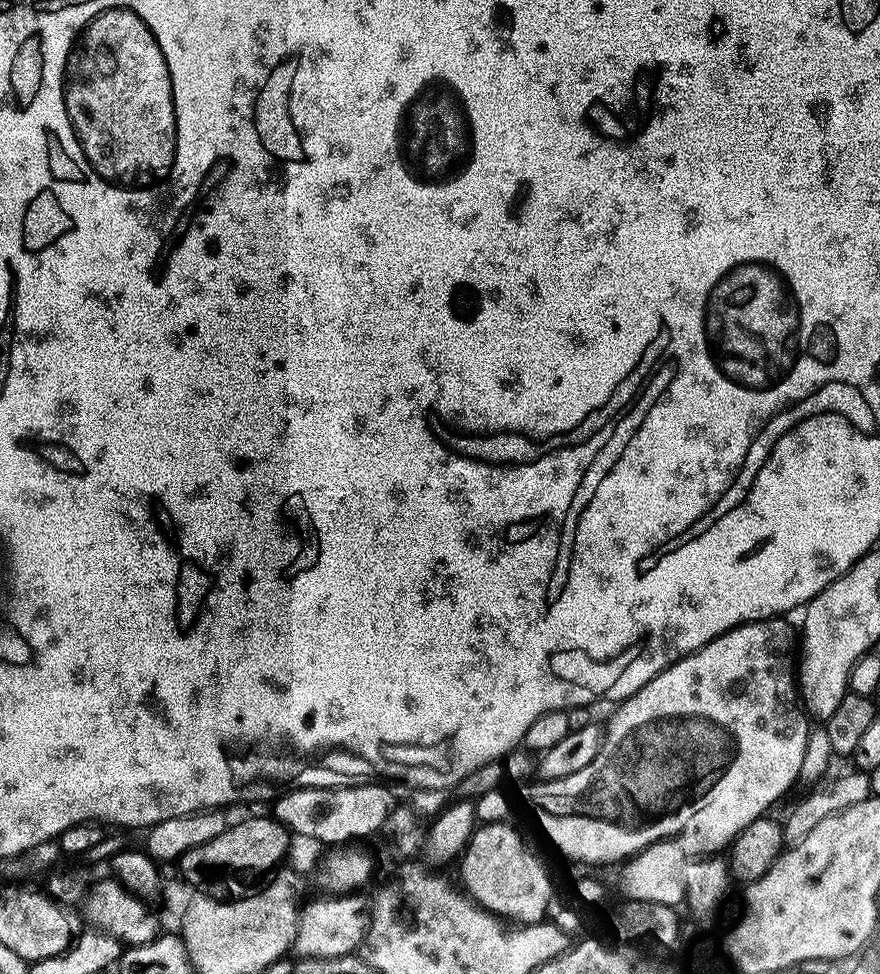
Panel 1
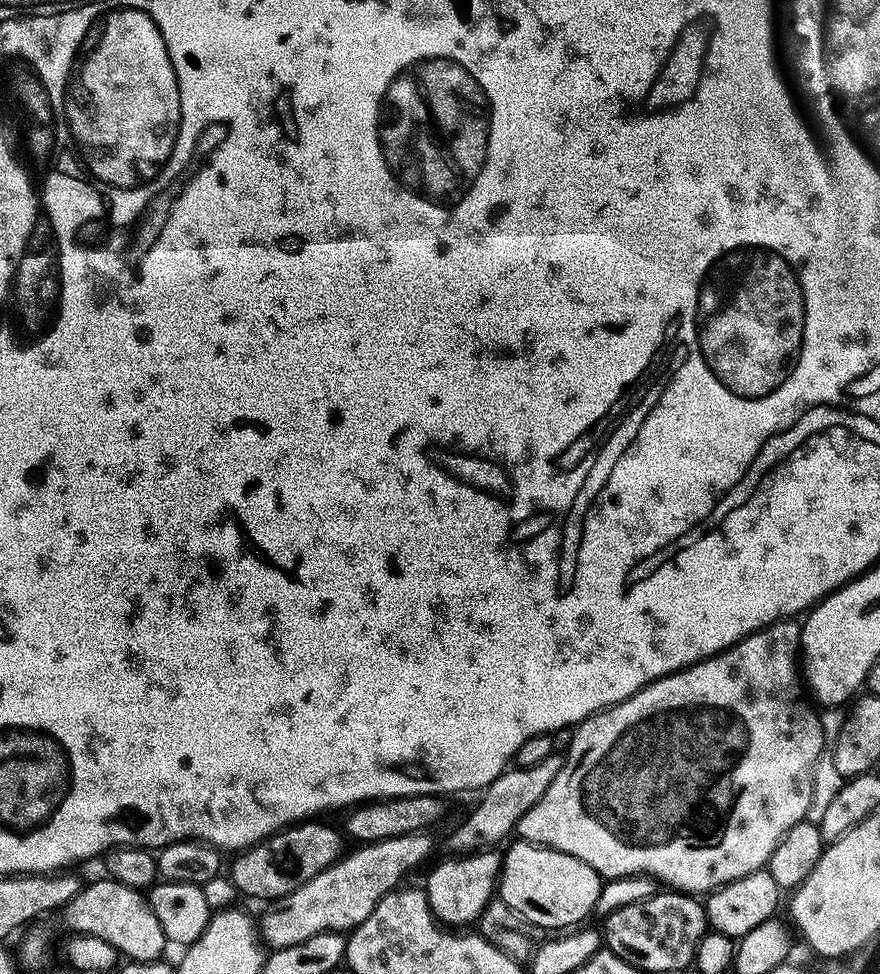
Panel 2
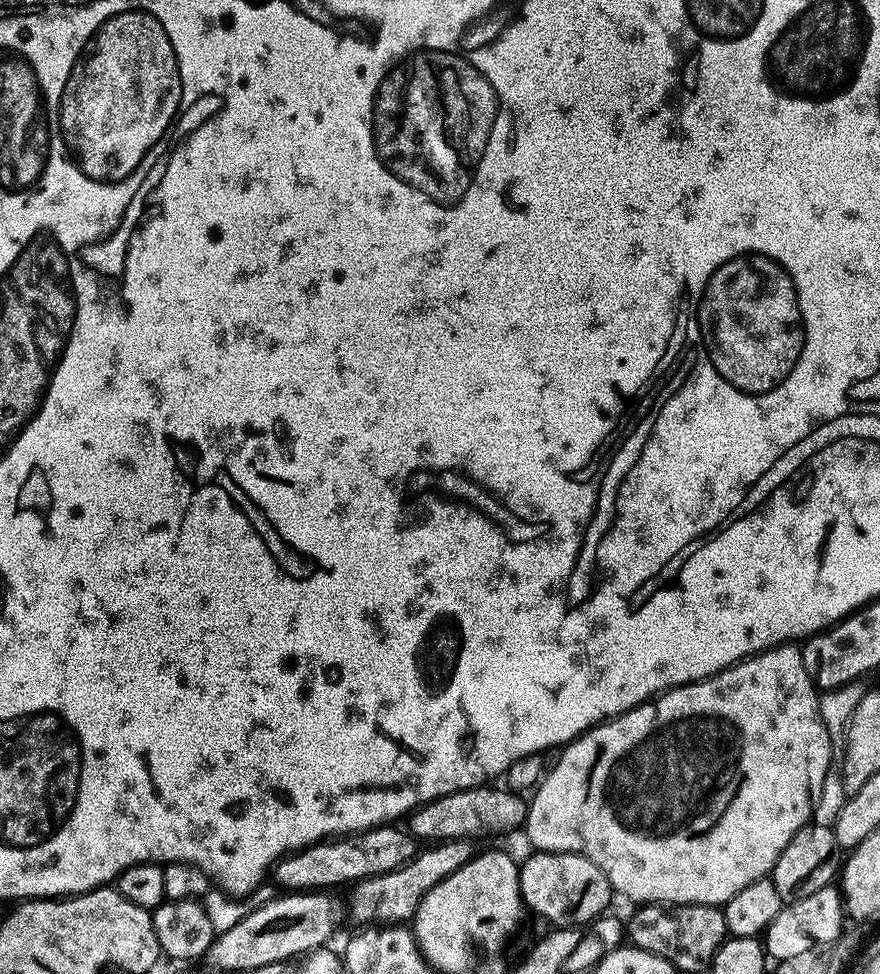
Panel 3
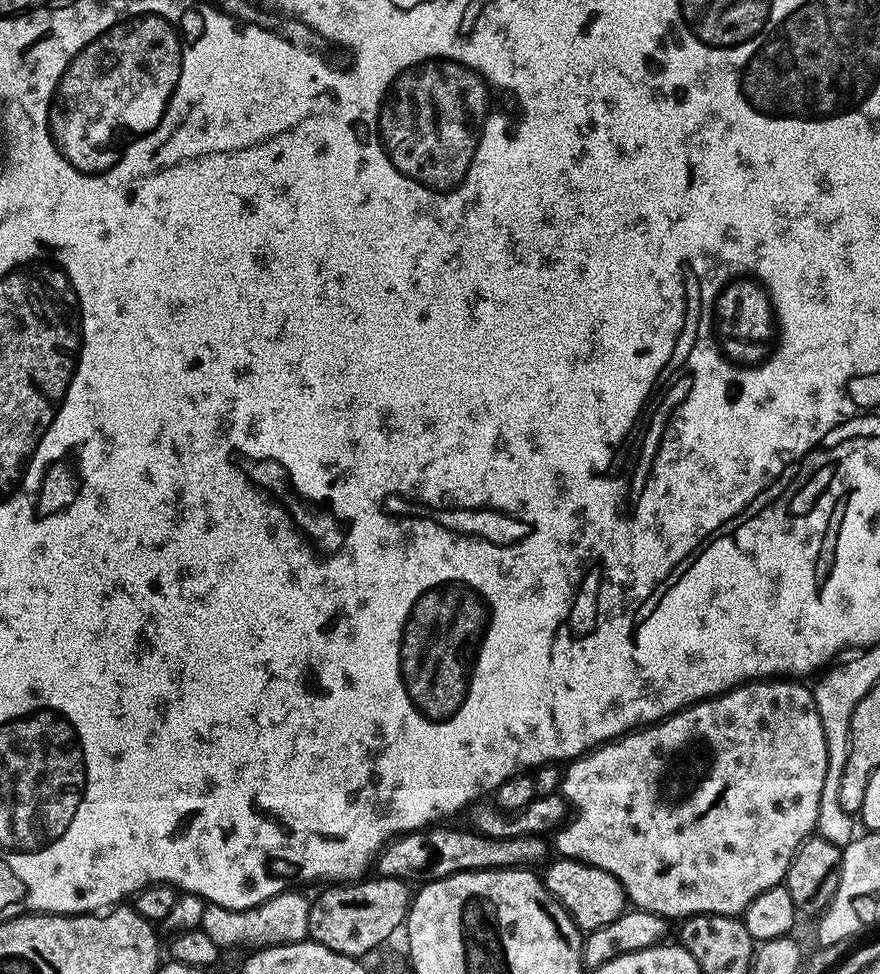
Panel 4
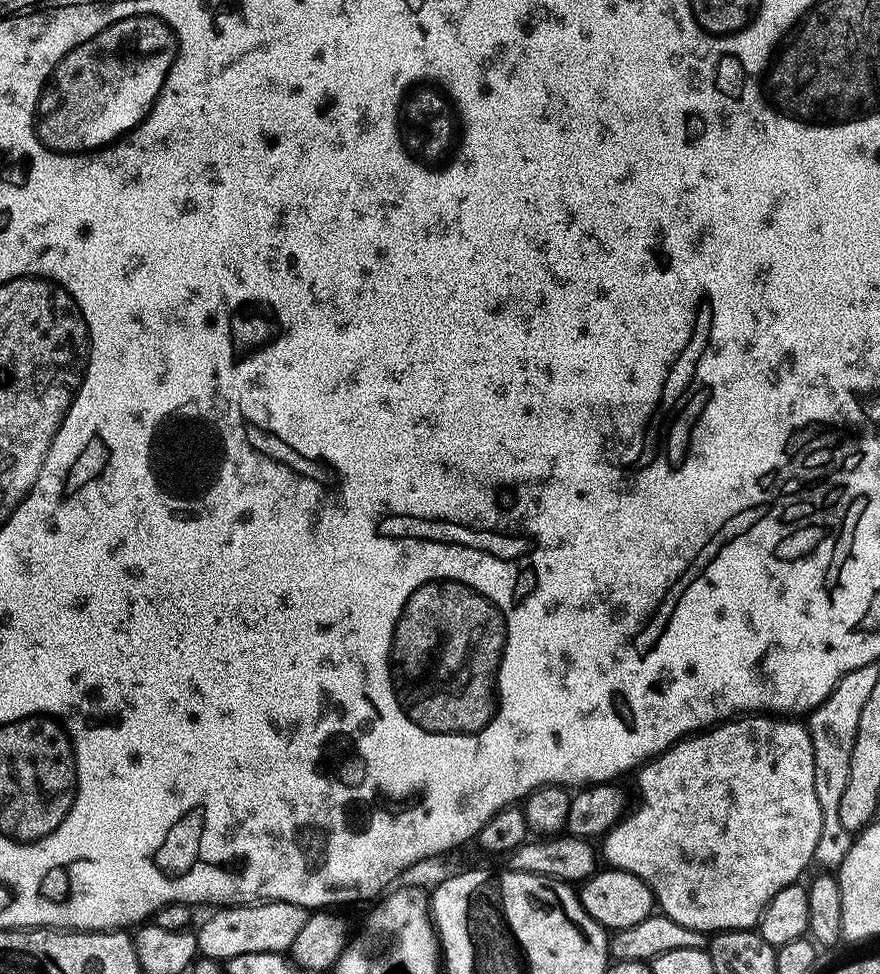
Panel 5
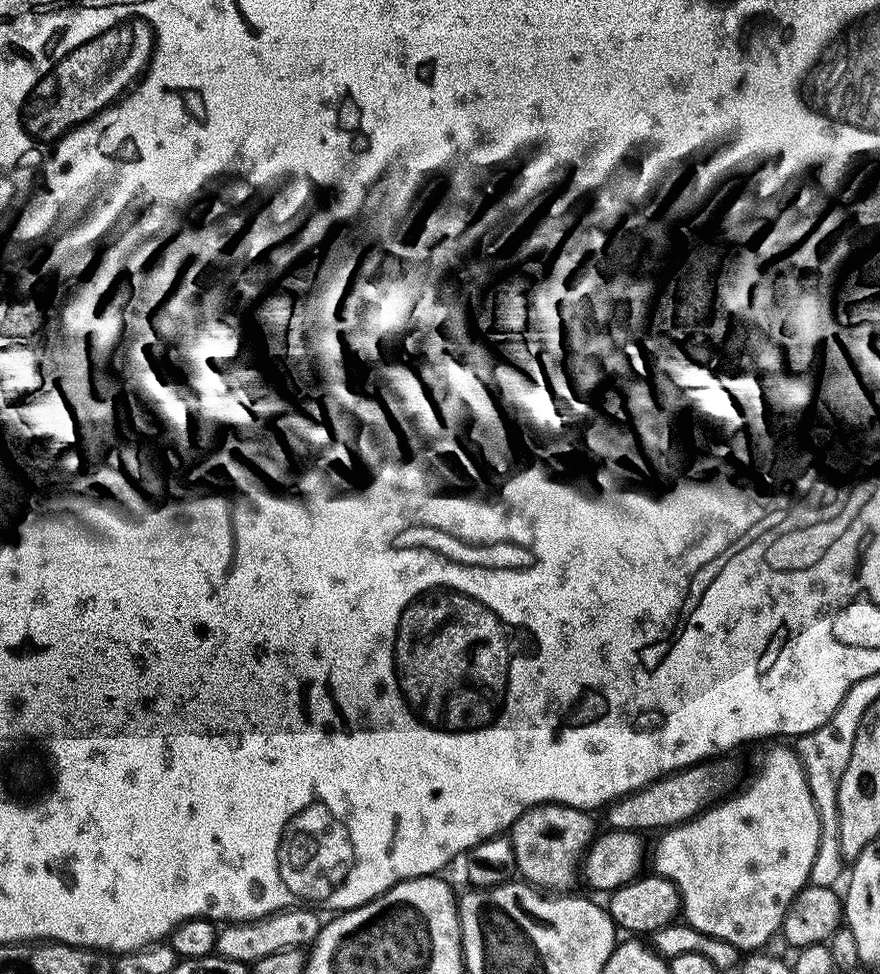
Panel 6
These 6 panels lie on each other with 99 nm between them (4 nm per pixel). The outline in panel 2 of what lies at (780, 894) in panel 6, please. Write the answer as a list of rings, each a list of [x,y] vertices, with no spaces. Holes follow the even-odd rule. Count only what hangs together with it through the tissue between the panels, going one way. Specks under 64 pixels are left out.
[[[795,619],[782,620],[754,636],[747,636],[741,644],[734,645],[721,656],[704,660],[684,672],[675,672],[664,680],[656,680],[624,704],[617,704],[606,712],[597,712],[591,720],[585,720],[575,729],[576,737],[572,740],[572,749],[566,752],[564,769],[554,779],[546,796],[522,818],[518,827],[519,839],[542,848],[552,848],[562,854],[570,854],[586,862],[586,866],[603,876],[605,881],[643,876],[685,894],[711,894],[750,874],[765,871],[774,850],[778,850],[786,834],[790,834],[794,826],[808,820],[816,786],[816,768],[826,756],[824,721],[821,713],[810,703],[802,679],[801,631],[801,625]]]

